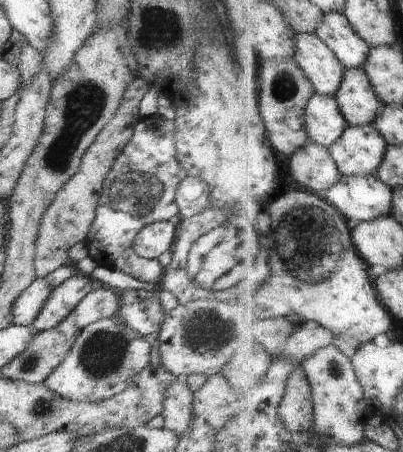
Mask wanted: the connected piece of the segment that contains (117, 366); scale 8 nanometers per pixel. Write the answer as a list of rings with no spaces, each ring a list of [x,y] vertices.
[[[118,315],[85,326],[67,357],[53,369],[43,385],[67,401],[105,401],[129,387],[130,381],[149,366],[151,346]]]

